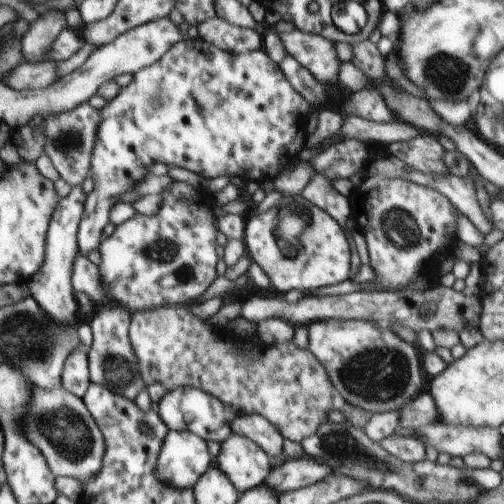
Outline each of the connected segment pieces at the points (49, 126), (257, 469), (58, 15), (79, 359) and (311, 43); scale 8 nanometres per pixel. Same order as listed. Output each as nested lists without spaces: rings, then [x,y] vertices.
[[[88,102],[72,111],[66,111],[43,119],[46,140],[45,153],[52,159],[56,170],[71,187],[80,187],[92,171],[92,149],[96,146],[97,128],[100,126],[101,113]]]
[[[237,434],[221,443],[215,462],[240,494],[262,485],[272,467],[269,456],[258,443]]]
[[[49,10],[29,23],[29,30],[22,37],[22,52],[26,61],[46,61],[47,52],[56,37],[67,27],[64,11]]]
[[[75,348],[72,354],[68,356],[62,380],[62,384],[68,392],[79,396],[81,399],[83,398],[91,383],[86,349]]]
[[[294,29],[279,33],[287,54],[303,64],[323,85],[332,84],[338,79],[341,63],[334,43],[323,36]]]

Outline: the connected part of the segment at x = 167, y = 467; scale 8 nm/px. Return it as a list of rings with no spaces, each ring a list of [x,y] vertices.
[[[169,431],[157,460],[157,476],[175,489],[194,489],[210,469],[209,444],[190,431]]]

